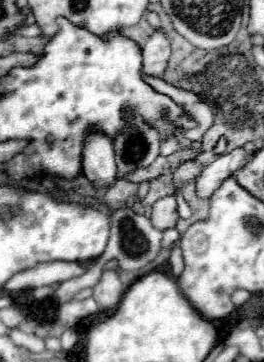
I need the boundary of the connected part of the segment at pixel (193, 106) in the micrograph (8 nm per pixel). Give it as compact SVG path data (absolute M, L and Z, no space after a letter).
M160 75L158 77L148 77L146 79L156 91L172 97L178 105L182 105L192 117L194 121L198 123L194 129L188 129L188 131L180 131L182 137L186 137L188 141L200 141L204 137L204 133L214 125L214 109L208 101L204 101L202 97L198 97L196 93L190 93L190 91L184 91L184 89L178 89L170 83L166 83Z

